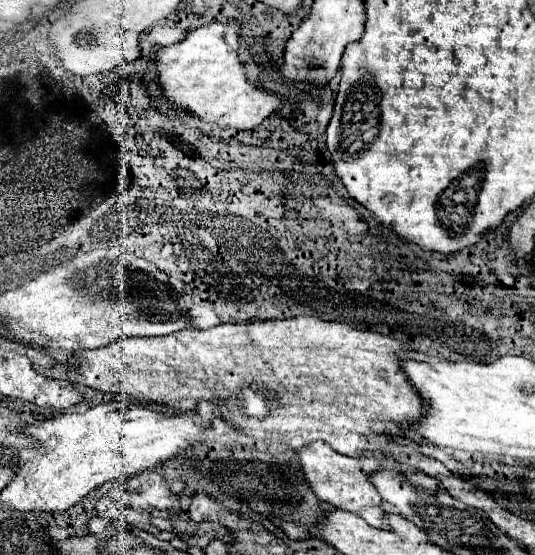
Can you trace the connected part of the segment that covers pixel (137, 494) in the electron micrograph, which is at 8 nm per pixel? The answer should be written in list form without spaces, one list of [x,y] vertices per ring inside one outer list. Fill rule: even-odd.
[[[146,470],[138,476],[128,478],[126,486],[130,508],[138,512],[150,508],[172,508],[174,512],[178,512],[180,498],[168,490],[164,476],[156,470]]]

